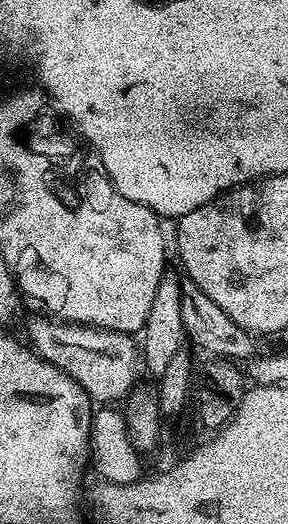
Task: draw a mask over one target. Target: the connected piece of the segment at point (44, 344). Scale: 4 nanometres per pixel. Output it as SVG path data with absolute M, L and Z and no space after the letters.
M49 318L30 320L28 341L41 357L70 374L88 397L90 394L97 402L113 402L116 398L124 399L134 389L137 366L139 370L139 346L130 335Z

